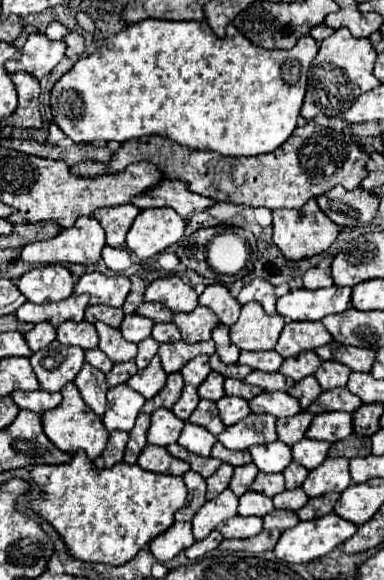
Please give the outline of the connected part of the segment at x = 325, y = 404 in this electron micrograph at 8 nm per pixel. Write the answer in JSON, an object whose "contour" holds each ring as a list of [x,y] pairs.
{"contour":[[[334,388],[334,390],[322,392],[320,398],[306,408],[306,412],[310,414],[324,414],[324,412],[336,412],[336,410],[354,412],[360,408],[360,404],[362,400],[354,396],[348,388]]]}

